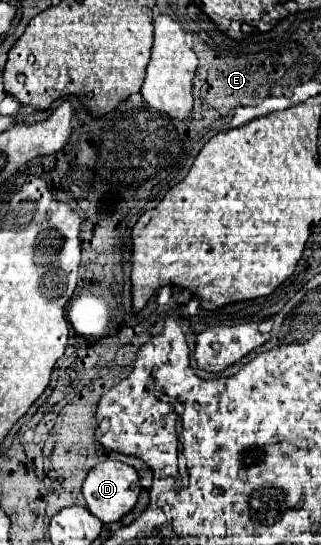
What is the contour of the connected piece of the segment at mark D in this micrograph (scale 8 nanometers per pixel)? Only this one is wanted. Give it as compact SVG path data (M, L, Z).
M106 459L88 471L88 475L82 483L82 495L86 499L86 507L90 509L92 515L96 515L102 523L114 523L136 505L136 499L140 495L140 479L138 479L138 473L134 467L130 467L122 461Z

